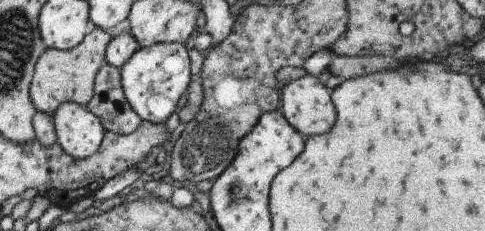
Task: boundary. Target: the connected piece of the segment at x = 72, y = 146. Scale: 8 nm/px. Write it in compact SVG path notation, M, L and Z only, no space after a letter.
M61 103L52 115L56 143L73 159L91 157L105 133L99 121L77 103Z

